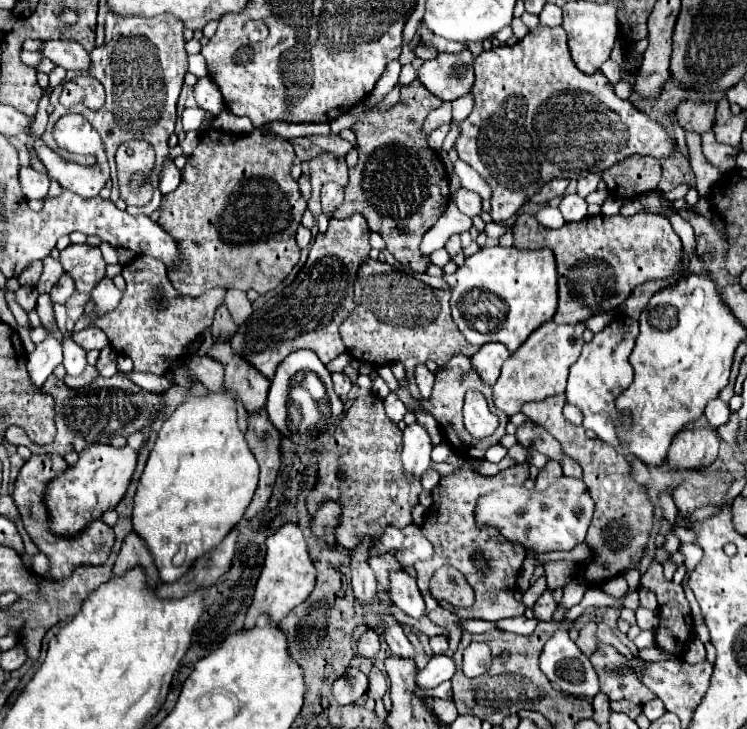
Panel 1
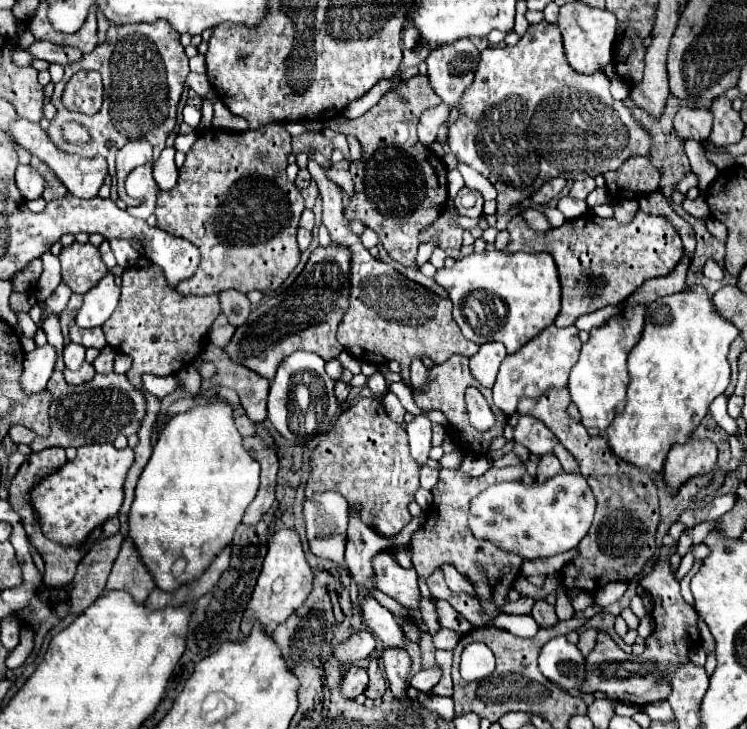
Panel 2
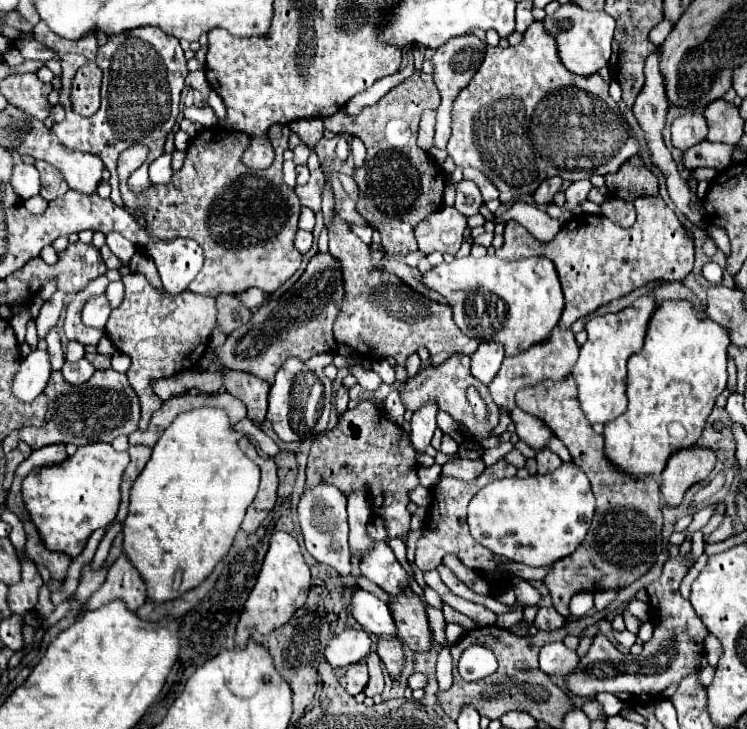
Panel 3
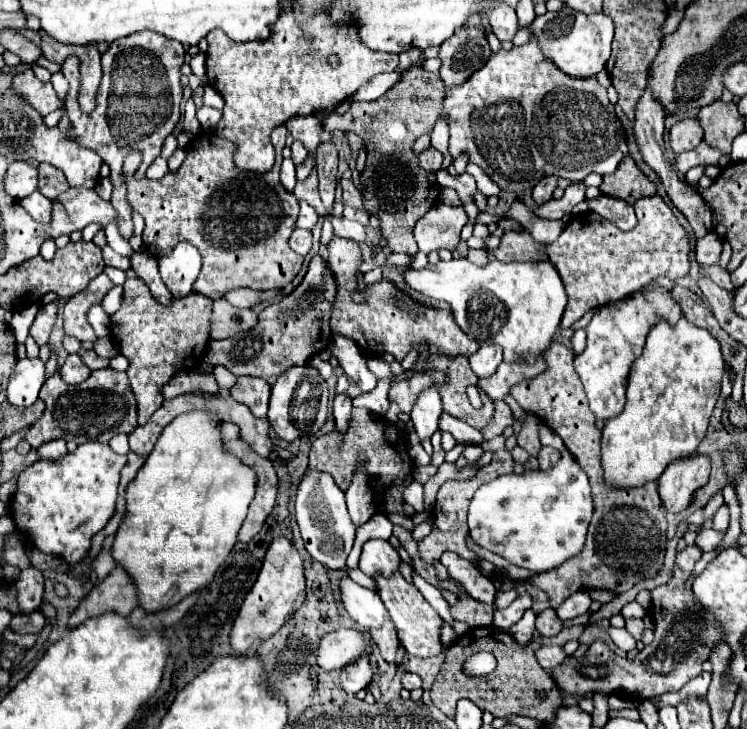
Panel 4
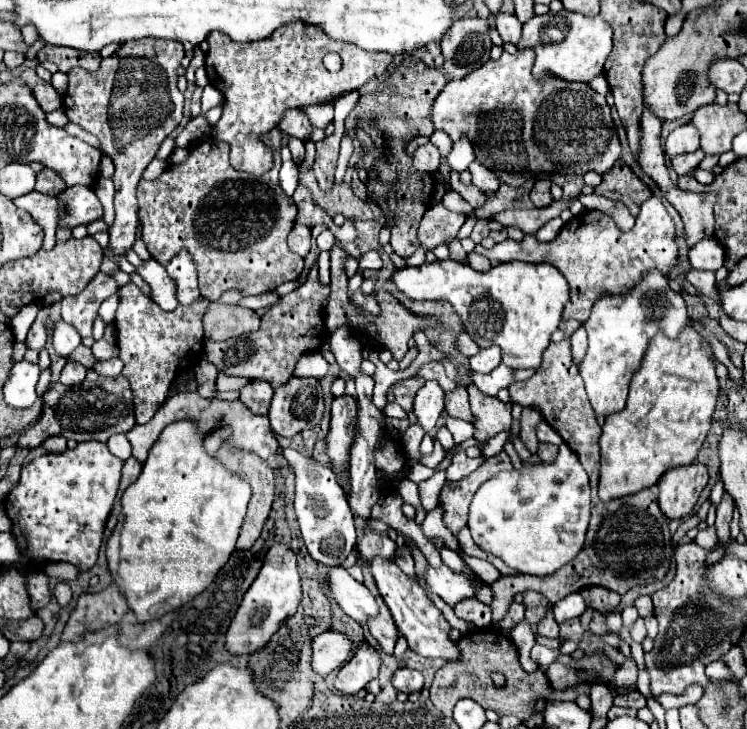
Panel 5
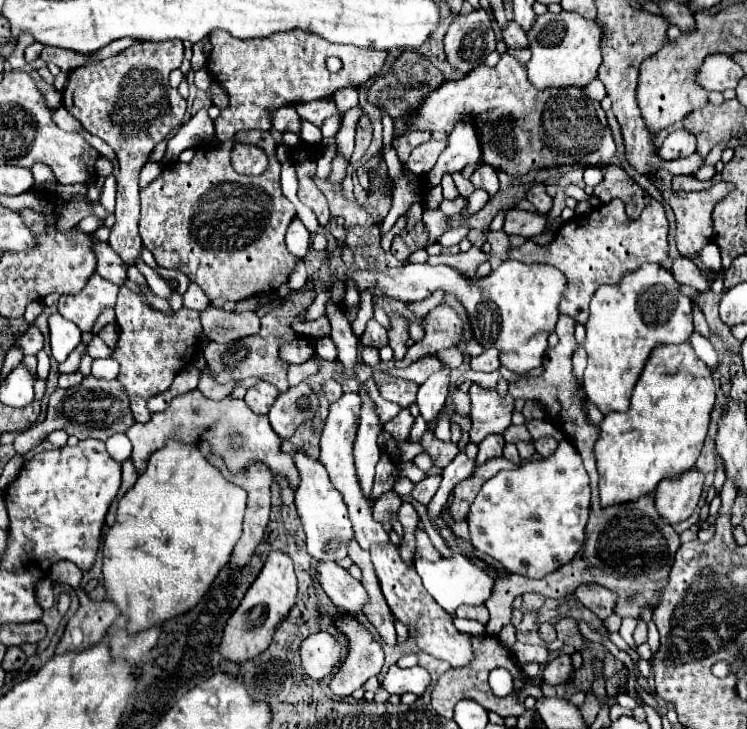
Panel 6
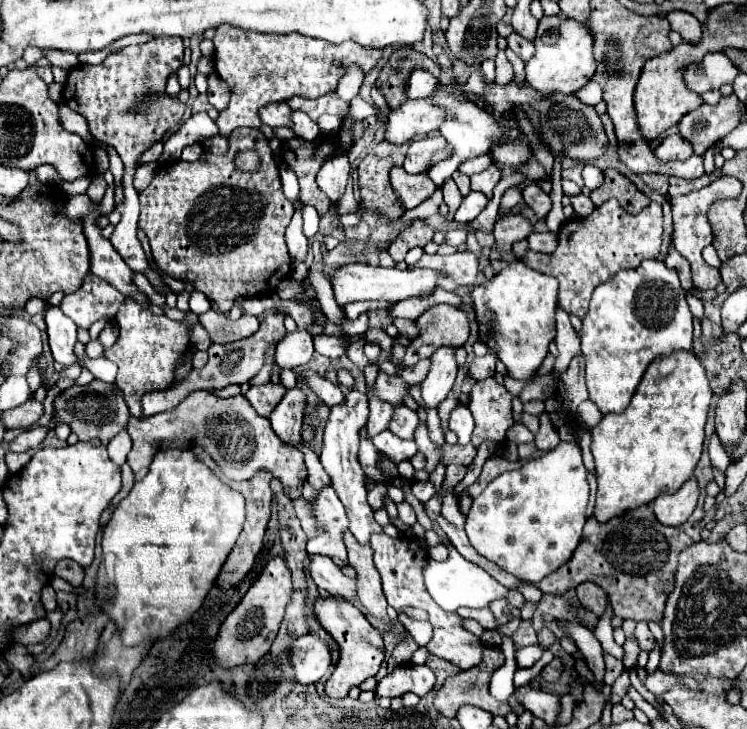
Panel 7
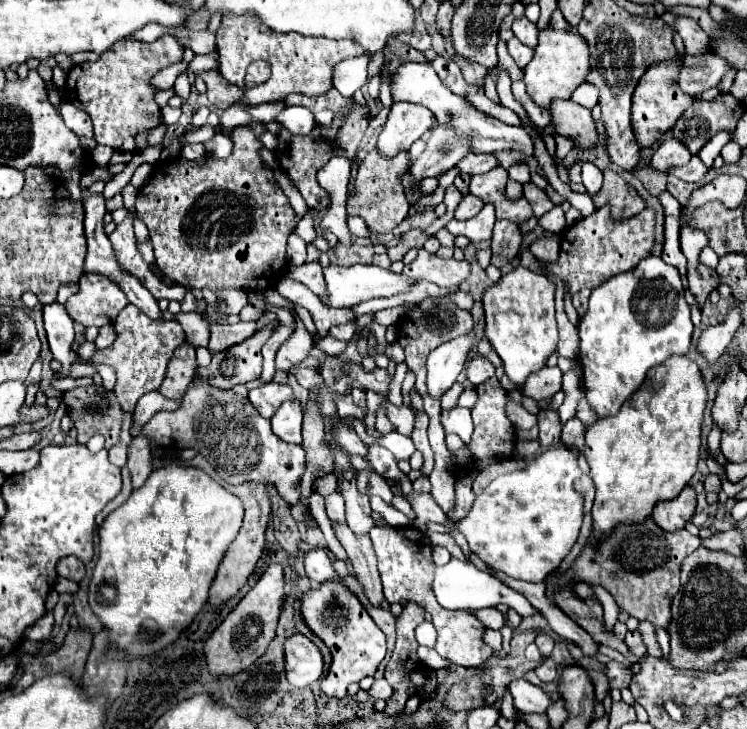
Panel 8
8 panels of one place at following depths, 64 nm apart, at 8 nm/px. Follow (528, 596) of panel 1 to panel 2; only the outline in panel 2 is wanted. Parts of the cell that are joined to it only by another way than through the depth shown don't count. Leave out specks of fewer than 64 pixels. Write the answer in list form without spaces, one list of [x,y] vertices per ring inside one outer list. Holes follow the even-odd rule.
[[[521,597],[515,602],[509,602],[507,605],[501,608],[501,611],[505,614],[511,615],[529,615],[532,611],[535,601],[532,598]]]

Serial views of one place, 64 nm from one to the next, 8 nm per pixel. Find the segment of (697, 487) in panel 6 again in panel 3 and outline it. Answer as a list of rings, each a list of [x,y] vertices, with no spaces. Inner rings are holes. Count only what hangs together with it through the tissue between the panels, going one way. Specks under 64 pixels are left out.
[[[692,446],[672,454],[662,472],[662,496],[668,506],[680,506],[686,490],[710,476],[714,470],[716,454],[708,448]]]

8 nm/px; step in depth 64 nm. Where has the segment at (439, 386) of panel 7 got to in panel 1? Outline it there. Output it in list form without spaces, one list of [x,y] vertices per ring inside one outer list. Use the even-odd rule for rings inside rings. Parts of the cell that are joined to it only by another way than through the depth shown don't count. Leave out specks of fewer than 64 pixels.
[[[420,422],[406,426],[404,448],[400,454],[406,474],[422,476],[422,472],[428,470],[430,466],[430,452],[432,452],[432,442],[426,428]]]

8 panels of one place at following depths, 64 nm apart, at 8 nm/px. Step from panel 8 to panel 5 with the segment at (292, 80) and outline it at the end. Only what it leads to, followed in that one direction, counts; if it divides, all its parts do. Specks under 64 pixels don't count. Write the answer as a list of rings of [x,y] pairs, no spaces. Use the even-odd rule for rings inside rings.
[[[302,22],[280,26],[270,38],[248,42],[248,44],[236,44],[234,40],[228,40],[228,36],[224,36],[224,32],[220,32],[220,30],[214,30],[206,40],[210,44],[210,50],[206,54],[208,80],[216,90],[224,92],[224,98],[226,98],[222,118],[214,124],[216,140],[228,142],[230,144],[230,164],[236,170],[248,172],[252,176],[262,176],[264,172],[268,172],[272,168],[272,152],[258,140],[258,136],[276,128],[276,124],[284,116],[284,110],[304,108],[308,104],[332,102],[344,92],[360,90],[370,78],[384,74],[392,62],[392,54],[366,52],[354,44],[336,42],[336,40],[328,38],[322,30],[302,24]],[[328,52],[336,52],[342,58],[342,70],[336,74],[328,72],[322,64],[322,58]]]

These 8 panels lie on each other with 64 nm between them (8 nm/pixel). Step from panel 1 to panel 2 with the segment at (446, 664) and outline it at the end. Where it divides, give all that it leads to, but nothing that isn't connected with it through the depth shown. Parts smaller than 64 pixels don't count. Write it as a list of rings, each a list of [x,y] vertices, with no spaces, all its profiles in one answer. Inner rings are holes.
[[[434,666],[428,670],[420,670],[416,676],[412,676],[410,686],[420,692],[428,692],[430,688],[434,688],[438,684],[438,680],[440,680],[440,668]]]

